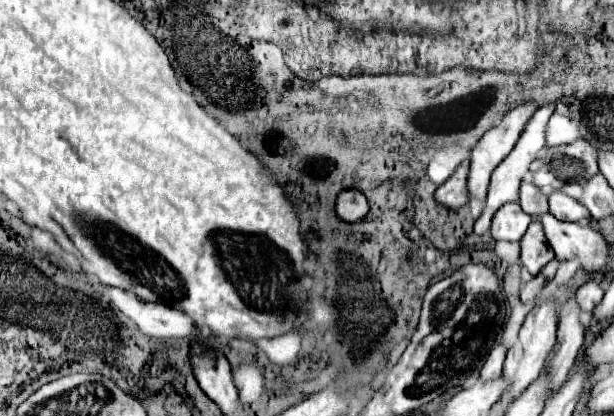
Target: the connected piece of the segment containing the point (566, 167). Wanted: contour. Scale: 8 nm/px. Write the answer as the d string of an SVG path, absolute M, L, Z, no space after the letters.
M586 140L548 148L546 164L558 180L586 182L598 174L598 150Z

